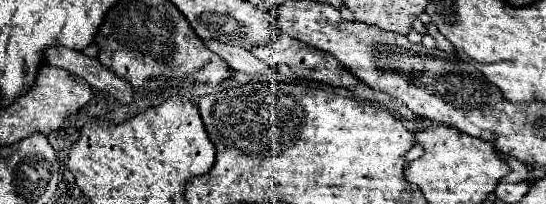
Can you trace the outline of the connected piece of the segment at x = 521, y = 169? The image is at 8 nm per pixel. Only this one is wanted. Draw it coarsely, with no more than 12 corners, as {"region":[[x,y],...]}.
{"region":[[508,157],[512,171],[504,183],[520,183],[528,179],[528,169],[518,159]]}

